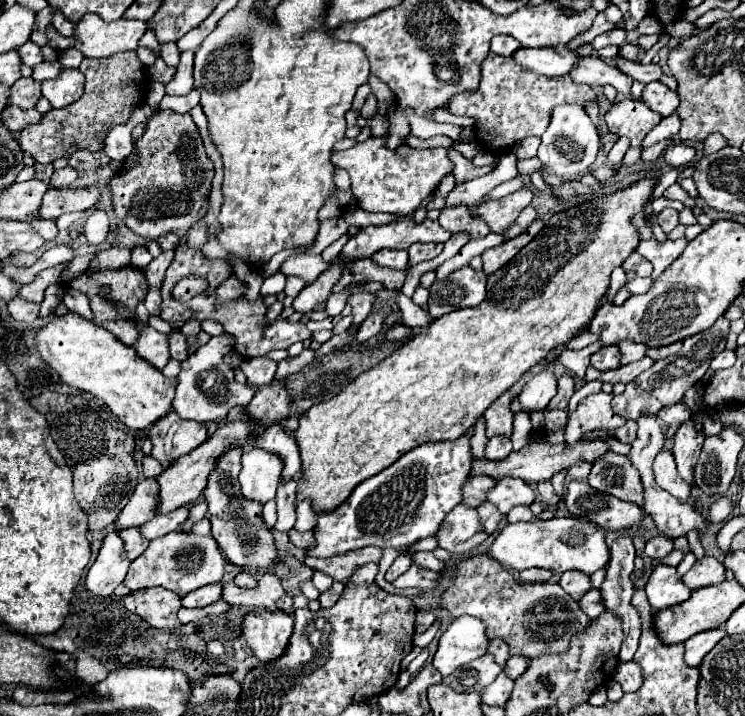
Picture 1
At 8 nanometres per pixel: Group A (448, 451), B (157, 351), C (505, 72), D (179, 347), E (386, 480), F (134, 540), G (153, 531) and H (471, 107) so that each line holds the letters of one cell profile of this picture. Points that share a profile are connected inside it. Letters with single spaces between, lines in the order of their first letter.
A E
B
C H
D
F
G

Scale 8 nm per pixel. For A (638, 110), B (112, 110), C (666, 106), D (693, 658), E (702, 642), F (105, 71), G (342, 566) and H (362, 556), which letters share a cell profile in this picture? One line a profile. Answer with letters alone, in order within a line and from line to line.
A
B F
C
D E
G H

